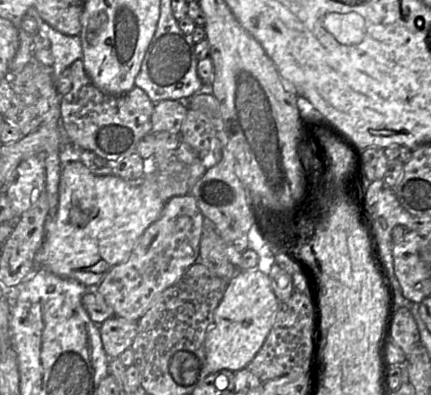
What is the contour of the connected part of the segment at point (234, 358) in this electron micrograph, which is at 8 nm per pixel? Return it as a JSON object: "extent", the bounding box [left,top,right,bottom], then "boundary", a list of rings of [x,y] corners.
{"extent":[205,267,279,375],"boundary":[[[257,267],[238,270],[228,282],[205,336],[208,375],[221,370],[235,373],[246,368],[265,342],[278,307],[279,301],[271,288],[267,274]]]}

